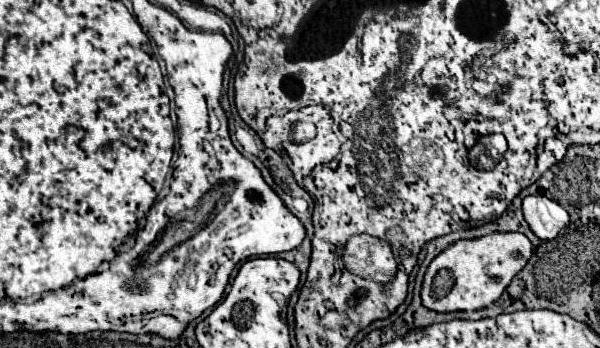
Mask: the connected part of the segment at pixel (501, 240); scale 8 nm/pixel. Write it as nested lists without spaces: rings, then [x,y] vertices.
[[[490,232],[478,238],[458,240],[430,262],[422,286],[422,304],[436,312],[486,308],[500,298],[530,258],[532,242],[522,232]]]

